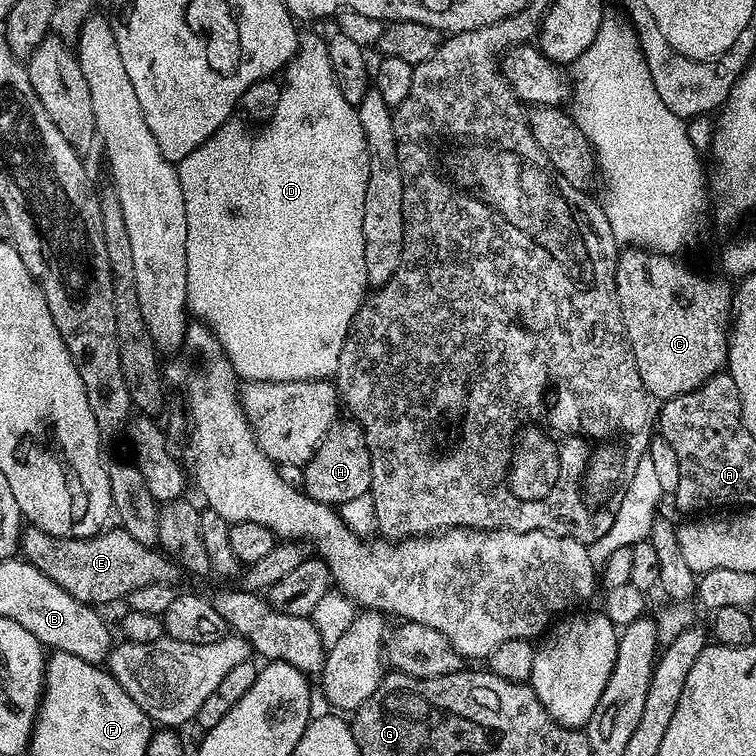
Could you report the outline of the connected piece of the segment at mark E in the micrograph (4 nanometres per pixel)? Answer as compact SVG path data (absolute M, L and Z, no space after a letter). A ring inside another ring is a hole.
M28 526L23 529L20 537L19 551L23 559L42 570L46 578L62 586L62 590L83 604L112 604L115 600L123 601L131 592L138 590L138 586L177 583L177 565L163 551L151 544L138 542L138 538L119 526L112 527L86 538L66 538L52 536L40 528Z

